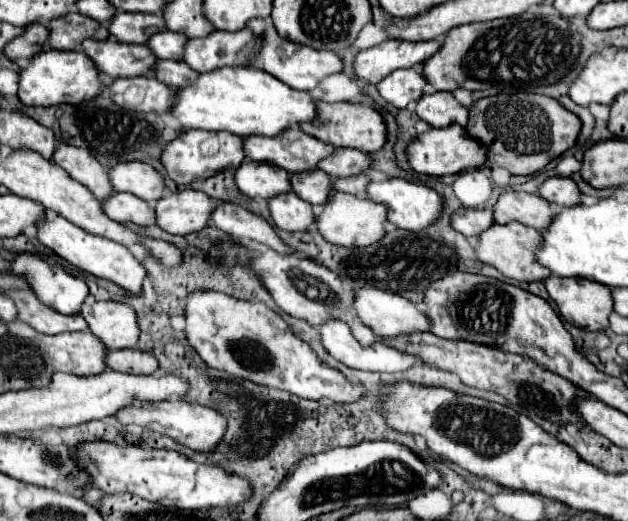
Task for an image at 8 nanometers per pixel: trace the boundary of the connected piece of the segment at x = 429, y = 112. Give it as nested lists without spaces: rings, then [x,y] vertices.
[[[432,93],[424,95],[416,103],[416,115],[432,127],[446,127],[458,123],[466,127],[468,123],[468,109],[462,107],[452,93]]]

